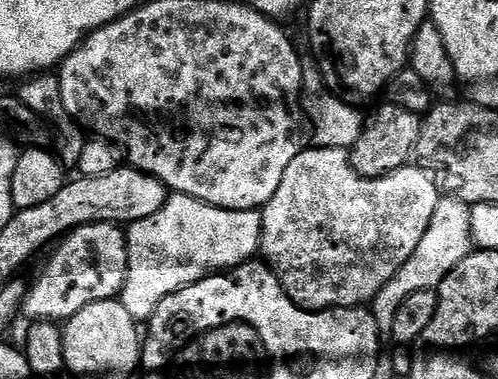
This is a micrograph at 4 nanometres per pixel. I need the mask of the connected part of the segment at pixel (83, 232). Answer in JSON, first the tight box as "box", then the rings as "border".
{"box":[22,224,128,322],"border":[[[87,224],[76,228],[63,237],[47,256],[48,261],[41,266],[32,284],[30,280],[24,294],[22,312],[25,317],[29,316],[29,321],[66,322],[78,314],[78,310],[86,310],[86,306],[94,302],[117,299],[124,288],[128,238],[119,224]]]}

